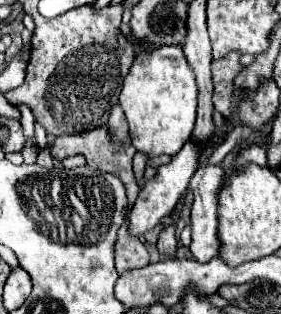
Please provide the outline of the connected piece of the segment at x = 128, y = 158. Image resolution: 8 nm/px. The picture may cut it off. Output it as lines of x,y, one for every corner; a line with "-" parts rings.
97,127
93,131
87,131
81,137
77,137
77,135
73,135
73,137
57,137
53,147
51,147
51,155
55,159
63,159
63,157
77,155
77,153
85,155
85,159
87,159
87,163
91,167
101,169
101,171
109,171
109,173
117,175
123,181
123,185
127,189
127,197
129,197
129,209
131,209
133,201
139,195
139,185
137,185
137,181
133,177
133,171
131,171
131,161
133,161
133,155
137,153
135,147
127,145
127,143
111,143
111,131
107,131
107,127

